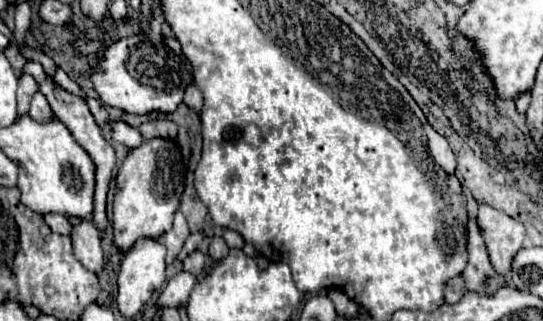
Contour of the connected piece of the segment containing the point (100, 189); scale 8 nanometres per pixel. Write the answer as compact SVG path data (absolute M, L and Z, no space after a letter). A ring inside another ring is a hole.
M27 62L27 64L25 64L25 72L33 74L33 78L35 78L37 84L39 84L39 90L45 94L49 106L53 108L55 118L61 120L61 122L69 128L69 132L73 134L75 142L91 156L91 160L93 160L93 164L95 164L95 210L93 210L93 224L95 224L95 228L99 230L99 234L105 234L105 230L107 230L107 226L109 226L105 206L107 206L109 180L111 180L111 174L113 174L113 168L115 168L115 150L113 150L113 146L103 138L101 128L99 128L97 122L93 120L93 114L89 112L89 108L87 108L87 104L85 104L83 98L73 96L73 94L65 92L61 86L53 84L53 82L47 78L47 74L45 74L45 70L43 70L43 66L41 66L39 62Z

